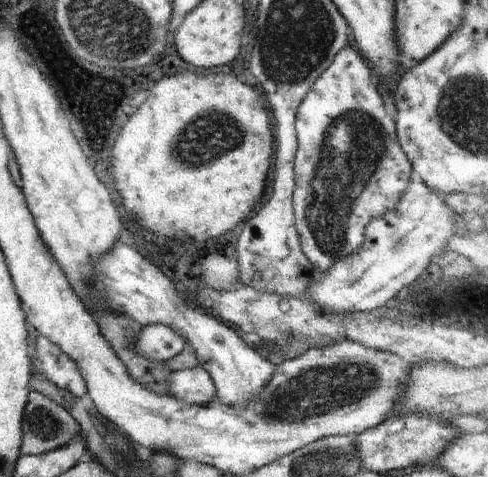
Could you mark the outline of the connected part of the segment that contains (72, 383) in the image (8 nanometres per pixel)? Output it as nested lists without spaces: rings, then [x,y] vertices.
[[[39,335],[35,338],[34,356],[36,370],[61,389],[72,392],[76,398],[84,398],[87,393],[86,385],[76,362],[64,354],[56,344]]]

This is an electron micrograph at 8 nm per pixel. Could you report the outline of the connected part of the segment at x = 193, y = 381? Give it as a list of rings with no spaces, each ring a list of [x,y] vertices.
[[[202,367],[172,371],[168,376],[168,395],[191,405],[210,404],[217,399],[216,386]]]

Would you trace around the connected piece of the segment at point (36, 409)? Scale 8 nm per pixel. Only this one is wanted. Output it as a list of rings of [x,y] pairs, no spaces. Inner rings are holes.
[[[32,389],[22,416],[22,434],[21,454],[39,455],[68,444],[81,430],[64,407]]]

